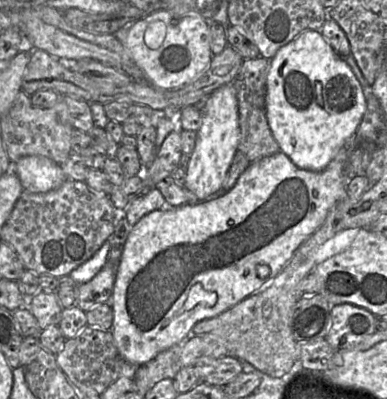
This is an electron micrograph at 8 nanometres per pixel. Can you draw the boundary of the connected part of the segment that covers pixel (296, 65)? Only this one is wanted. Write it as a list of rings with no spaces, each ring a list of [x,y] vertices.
[[[303,31],[270,60],[266,82],[268,125],[280,152],[298,168],[324,170],[355,136],[366,109],[360,83],[320,31]]]

